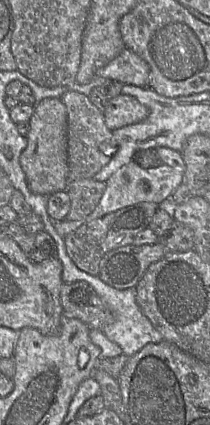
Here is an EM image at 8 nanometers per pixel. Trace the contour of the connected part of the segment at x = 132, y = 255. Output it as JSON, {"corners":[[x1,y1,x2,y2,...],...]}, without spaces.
{"corners":[[161,242,117,248,102,259,98,277,119,290,136,288,148,267,167,253,168,250]]}

